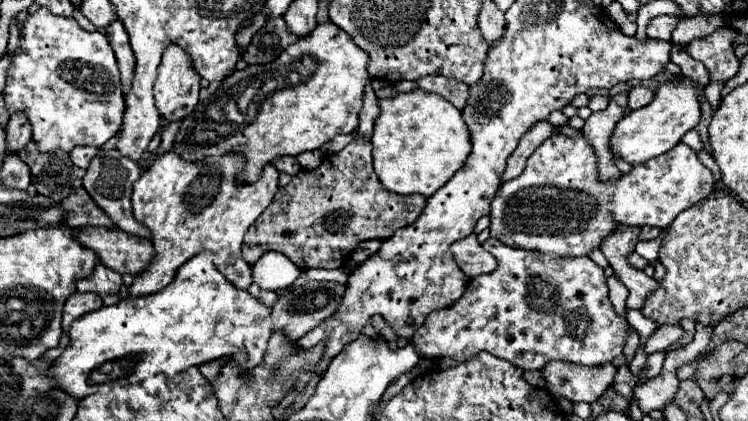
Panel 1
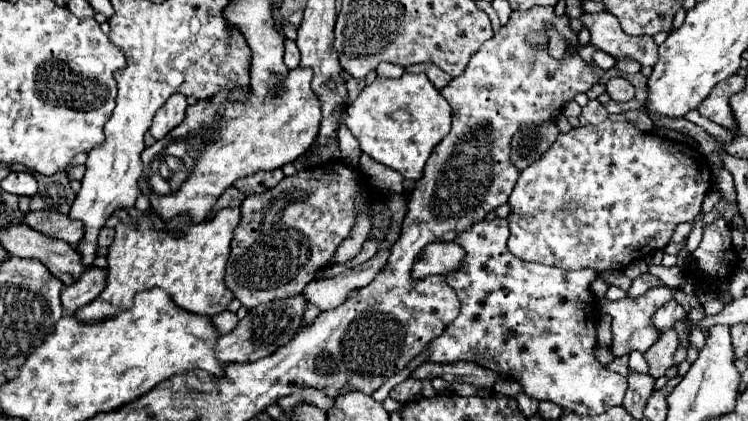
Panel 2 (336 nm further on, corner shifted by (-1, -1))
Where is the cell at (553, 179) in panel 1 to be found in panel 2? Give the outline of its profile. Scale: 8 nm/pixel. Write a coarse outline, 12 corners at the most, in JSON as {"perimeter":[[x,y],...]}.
{"perimeter":[[610,119],[508,199],[508,249],[622,271],[710,189],[684,143]]}

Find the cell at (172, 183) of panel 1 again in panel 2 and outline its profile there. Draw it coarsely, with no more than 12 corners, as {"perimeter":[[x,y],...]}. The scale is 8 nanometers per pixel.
{"perimeter":[[240,209],[192,225],[116,225],[108,283],[74,315],[98,323],[164,289],[196,315],[226,311]]}

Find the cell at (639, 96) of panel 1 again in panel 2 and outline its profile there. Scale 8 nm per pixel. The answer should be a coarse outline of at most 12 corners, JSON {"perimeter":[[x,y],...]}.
{"perimeter":[[612,77],[606,93],[618,103],[634,99],[626,77]]}

